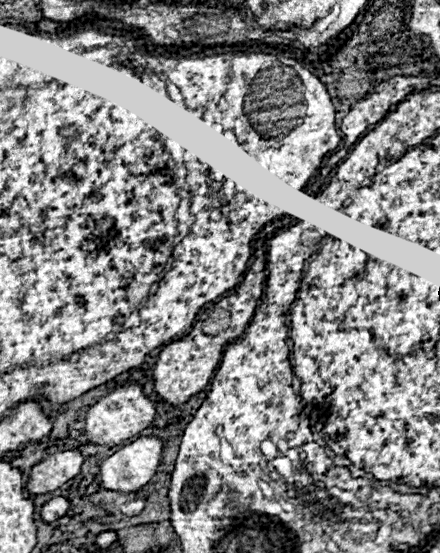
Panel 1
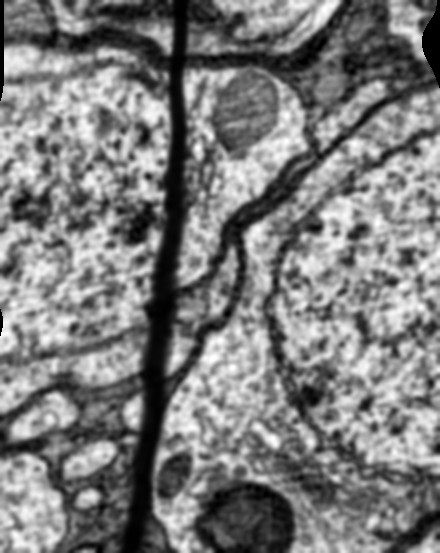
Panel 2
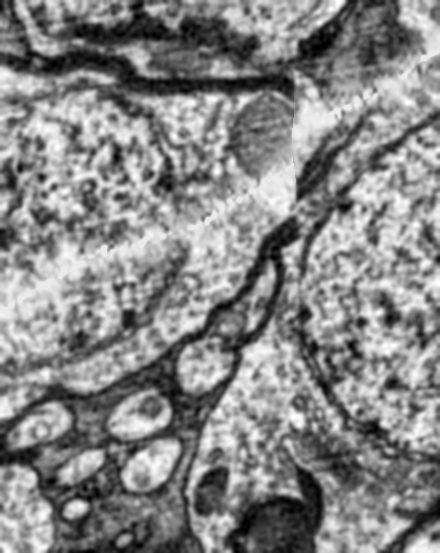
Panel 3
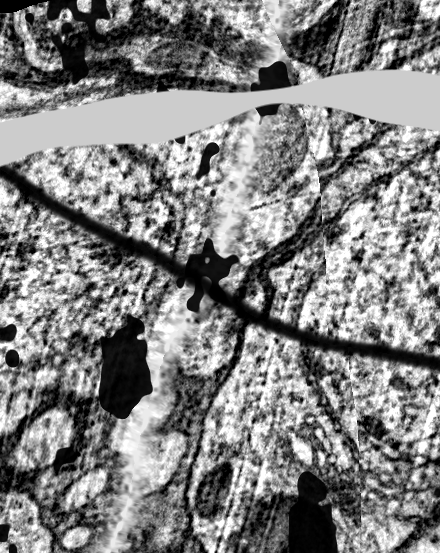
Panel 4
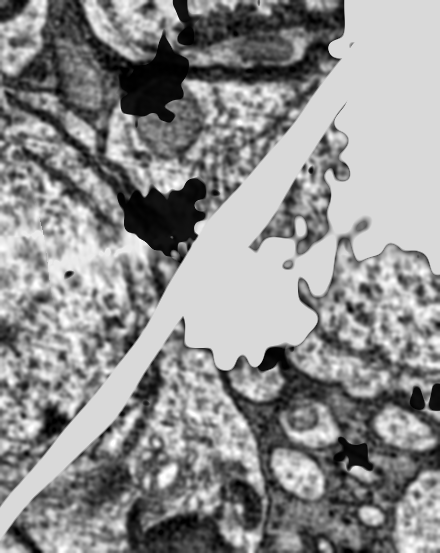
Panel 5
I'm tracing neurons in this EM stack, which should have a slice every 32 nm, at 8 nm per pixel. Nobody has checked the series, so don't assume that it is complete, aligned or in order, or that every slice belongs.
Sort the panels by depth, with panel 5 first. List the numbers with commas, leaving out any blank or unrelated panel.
5, 4, 3, 2, 1

